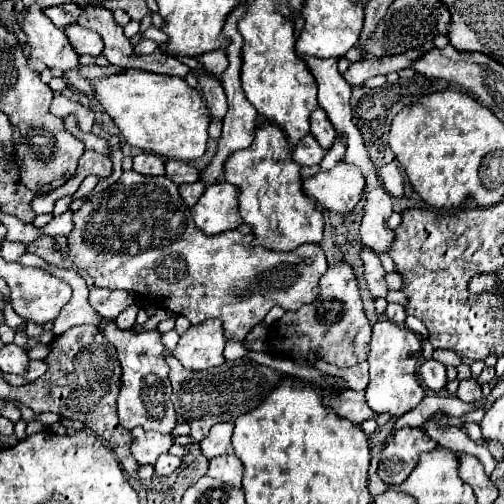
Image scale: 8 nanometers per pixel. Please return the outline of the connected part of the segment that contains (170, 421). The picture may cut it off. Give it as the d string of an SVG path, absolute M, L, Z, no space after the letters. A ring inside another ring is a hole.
M102 318L100 322L100 332L102 336L112 342L118 354L118 362L122 366L122 376L120 376L120 392L118 392L118 418L120 424L128 430L134 430L136 426L144 428L146 432L160 432L160 434L170 434L172 428L176 426L176 412L170 400L170 378L168 378L168 364L166 356L170 350L162 344L160 332L158 330L118 330L112 320Z

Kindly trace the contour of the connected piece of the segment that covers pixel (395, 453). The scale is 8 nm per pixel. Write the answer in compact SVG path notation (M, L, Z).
M400 428L380 452L378 476L384 484L402 484L418 464L422 452L436 448L436 442L422 428Z

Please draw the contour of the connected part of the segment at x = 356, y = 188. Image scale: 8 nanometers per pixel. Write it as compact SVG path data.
M340 160L336 168L318 172L310 178L302 180L302 190L320 202L324 208L346 214L350 212L362 198L362 190L366 186L366 178L354 164L346 164Z

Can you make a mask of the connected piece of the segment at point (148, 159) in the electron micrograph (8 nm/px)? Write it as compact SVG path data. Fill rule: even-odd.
M142 152L134 158L134 170L148 176L164 176L164 160L156 154Z

